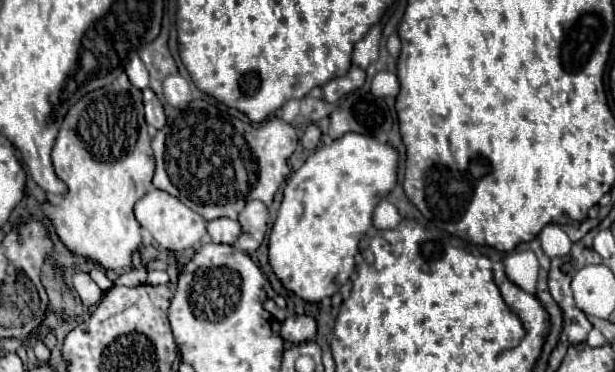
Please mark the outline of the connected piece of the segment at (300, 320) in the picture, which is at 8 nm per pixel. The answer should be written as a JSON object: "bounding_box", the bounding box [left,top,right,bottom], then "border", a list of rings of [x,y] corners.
{"bounding_box":[281,314,317,344],"border":[[[305,314],[289,316],[289,318],[281,324],[281,336],[283,336],[287,342],[293,342],[293,344],[307,342],[307,340],[315,338],[315,334],[317,334],[317,322],[315,322],[315,318],[305,316]]]}

